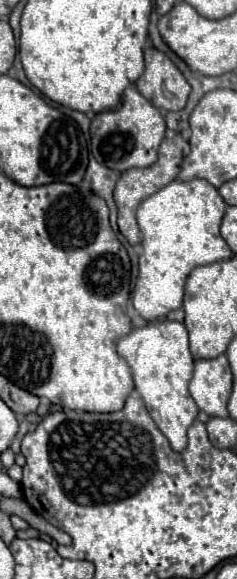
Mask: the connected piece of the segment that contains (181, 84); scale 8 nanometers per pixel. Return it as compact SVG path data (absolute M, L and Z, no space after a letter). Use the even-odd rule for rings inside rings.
M155 48L145 50L145 72L135 86L153 106L163 110L181 110L191 92L191 86L177 66ZM165 90L171 92L173 98L165 98Z

